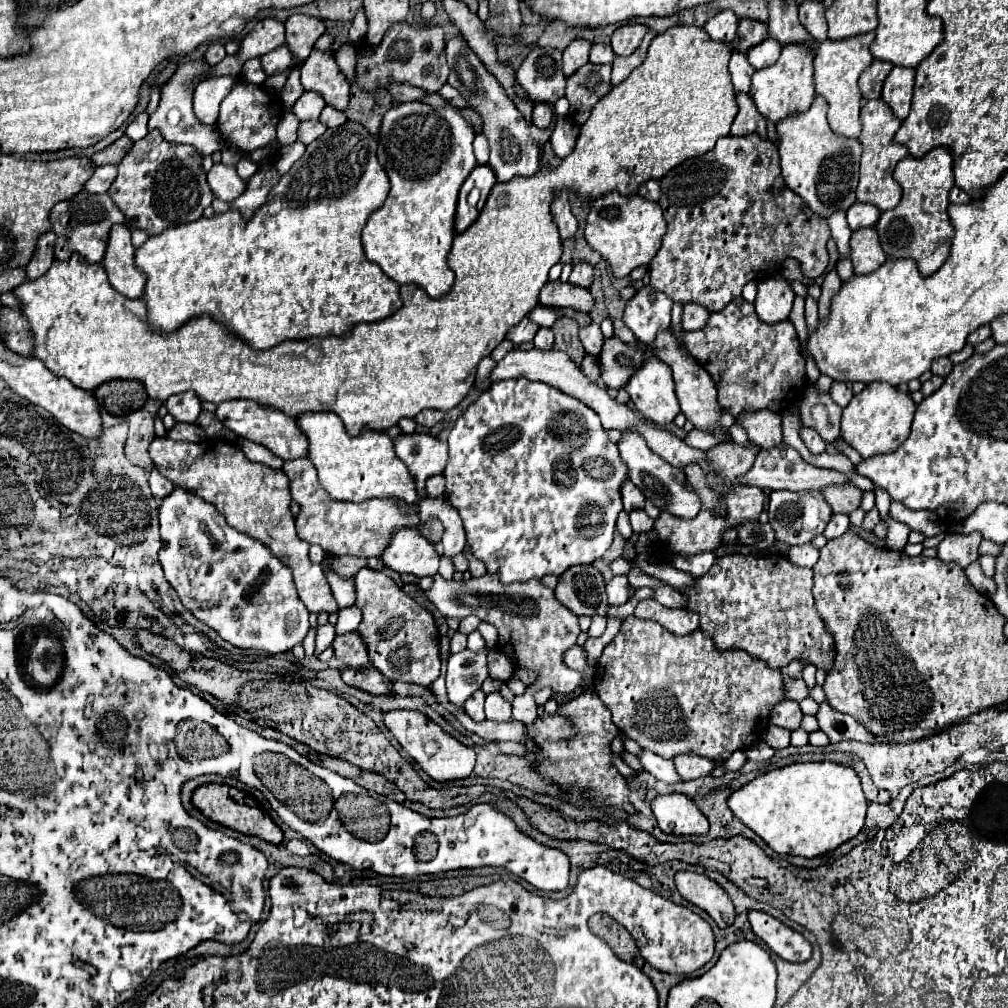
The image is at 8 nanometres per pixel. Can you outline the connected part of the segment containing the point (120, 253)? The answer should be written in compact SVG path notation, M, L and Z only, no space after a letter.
M112 226L108 250L102 266L106 268L108 280L114 290L128 298L142 298L142 290L146 286L146 274L134 266L136 248L130 242L130 230L126 226Z

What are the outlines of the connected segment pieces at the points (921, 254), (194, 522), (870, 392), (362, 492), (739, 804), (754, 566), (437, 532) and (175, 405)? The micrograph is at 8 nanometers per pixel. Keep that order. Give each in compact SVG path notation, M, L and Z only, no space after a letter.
M934 148L924 158L906 156L894 168L894 180L902 188L902 200L894 210L882 212L876 230L882 250L888 258L912 258L922 276L934 274L948 258L950 240L954 236L946 208L948 194L954 188L954 158L948 148Z
M174 490L162 500L160 506L160 540L162 548L158 552L162 570L170 586L180 596L182 604L206 626L216 630L226 642L238 648L256 648L270 654L280 654L292 650L304 640L310 630L308 610L298 598L292 570L284 566L270 550L256 538L242 534L226 524L226 518L206 500L190 494L186 490Z
M882 382L868 384L842 412L842 438L856 448L862 458L892 452L908 438L914 412L916 404L908 392L900 392L898 388Z
M330 412L304 414L298 420L310 442L308 458L318 470L320 484L328 490L334 500L364 502L368 498L404 498L412 504L418 500L416 480L408 466L396 458L394 442L384 432L366 430L360 436L350 438L342 426L342 420Z
M832 762L790 764L762 774L732 792L730 810L774 852L814 858L852 840L864 826L868 802L850 766Z
M726 554L714 560L714 566L700 578L694 578L694 584L682 590L688 598L686 608L698 612L700 628L714 640L718 650L744 650L752 658L762 662L772 660L772 668L784 668L792 660L800 660L804 666L814 664L820 670L830 670L832 664L824 664L834 648L834 636L826 630L818 610L814 608L812 596L812 568L794 566L782 554Z
M432 518L432 520L428 520L428 522L424 522L424 524L420 526L420 532L422 532L430 542L438 542L438 540L442 538L442 522L436 520L436 518Z
M186 392L170 396L166 400L166 408L176 422L196 422L198 414L202 412L202 402L194 392Z

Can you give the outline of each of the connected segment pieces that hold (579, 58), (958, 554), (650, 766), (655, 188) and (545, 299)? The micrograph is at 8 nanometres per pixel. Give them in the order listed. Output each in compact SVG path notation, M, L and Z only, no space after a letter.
M574 40L566 50L564 50L564 64L562 70L566 76L574 74L580 66L584 66L588 62L588 54L590 54L592 44L588 40Z
M946 534L946 538L938 546L938 558L942 562L956 562L966 568L970 562L978 560L978 546L982 542L982 534Z
M644 750L638 758L640 758L640 762L644 764L646 772L650 772L656 780L662 780L662 782L668 782L668 784L684 782L684 780L678 776L672 760L666 760L666 758L662 758L662 756L658 756L658 754L652 754L652 752L648 752L648 750Z
M652 180L652 182L646 182L640 190L638 190L638 194L640 196L644 196L646 200L658 200L660 198L660 186L658 186L658 182L656 180Z
M546 282L540 290L538 298L540 306L554 306L554 308L574 308L580 312L590 312L594 306L594 300L588 290L582 290L578 286L572 286L568 282Z

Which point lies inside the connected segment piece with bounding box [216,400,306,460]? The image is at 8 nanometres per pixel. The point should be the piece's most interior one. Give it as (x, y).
(279, 433)

